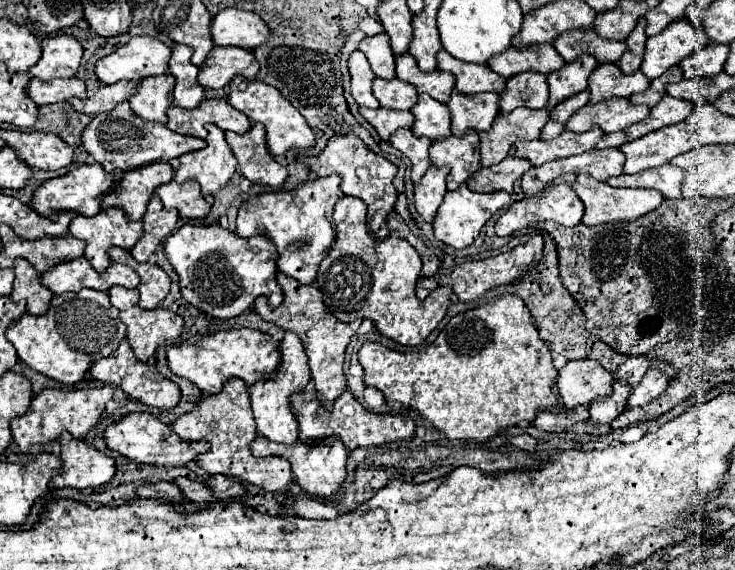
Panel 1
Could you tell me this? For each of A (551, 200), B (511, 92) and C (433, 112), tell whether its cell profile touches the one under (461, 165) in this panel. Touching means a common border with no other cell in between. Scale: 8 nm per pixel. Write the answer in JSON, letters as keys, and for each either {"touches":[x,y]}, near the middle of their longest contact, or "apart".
{"A":"apart","B":"apart","C":{"touches":[443,139]}}

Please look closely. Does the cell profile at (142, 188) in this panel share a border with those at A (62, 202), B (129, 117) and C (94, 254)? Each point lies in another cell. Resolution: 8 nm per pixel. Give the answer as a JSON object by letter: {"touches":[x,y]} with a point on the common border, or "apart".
{"A":{"touches":[110,190]},"B":{"touches":[145,165]},"C":{"touches":[123,212]}}

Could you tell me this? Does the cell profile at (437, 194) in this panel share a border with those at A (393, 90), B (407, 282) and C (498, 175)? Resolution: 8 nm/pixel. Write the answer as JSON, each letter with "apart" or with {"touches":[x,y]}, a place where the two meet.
{"A":"apart","B":"apart","C":"apart"}

